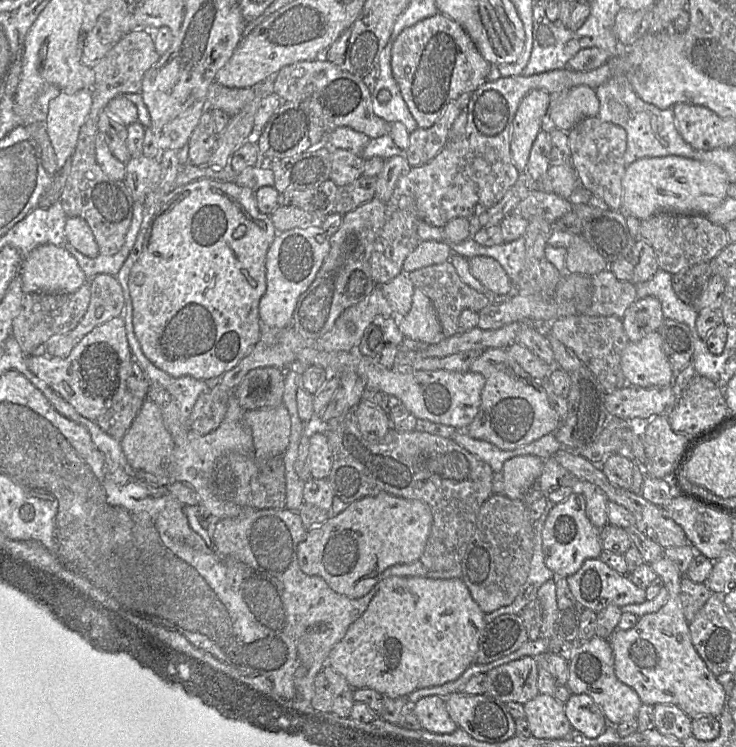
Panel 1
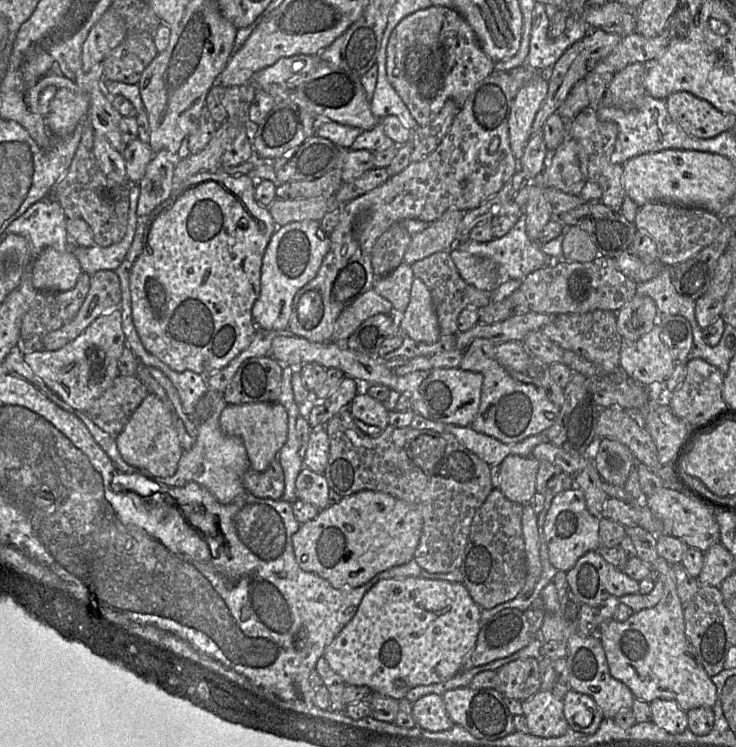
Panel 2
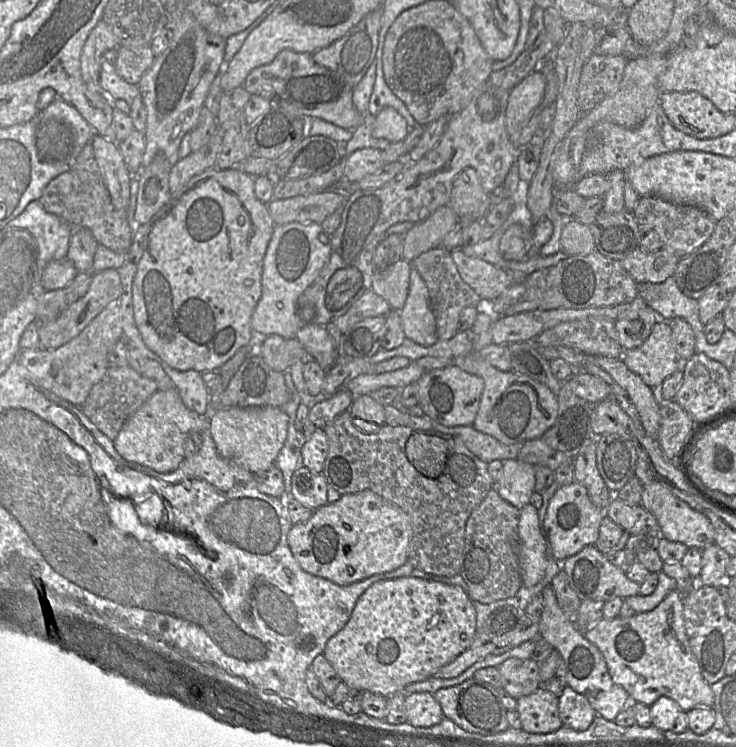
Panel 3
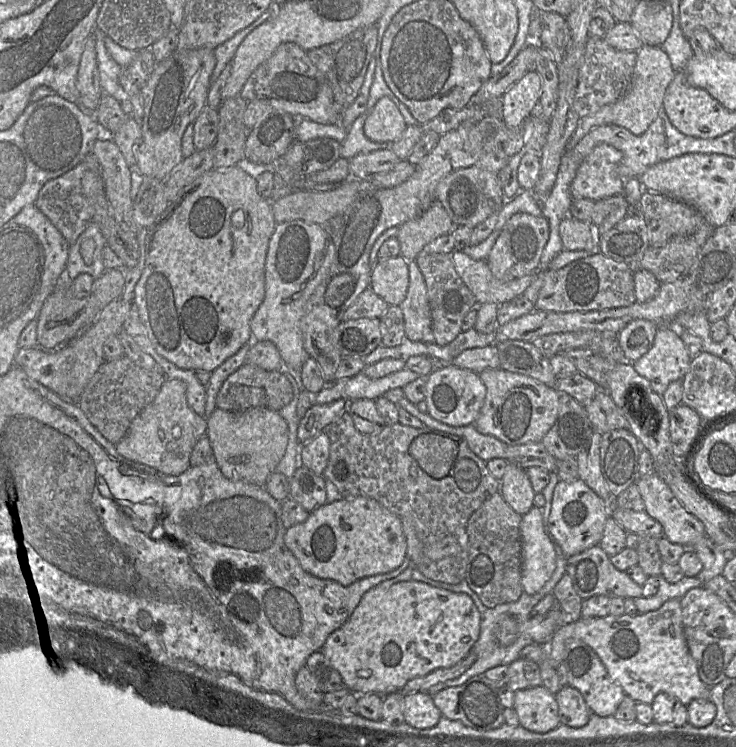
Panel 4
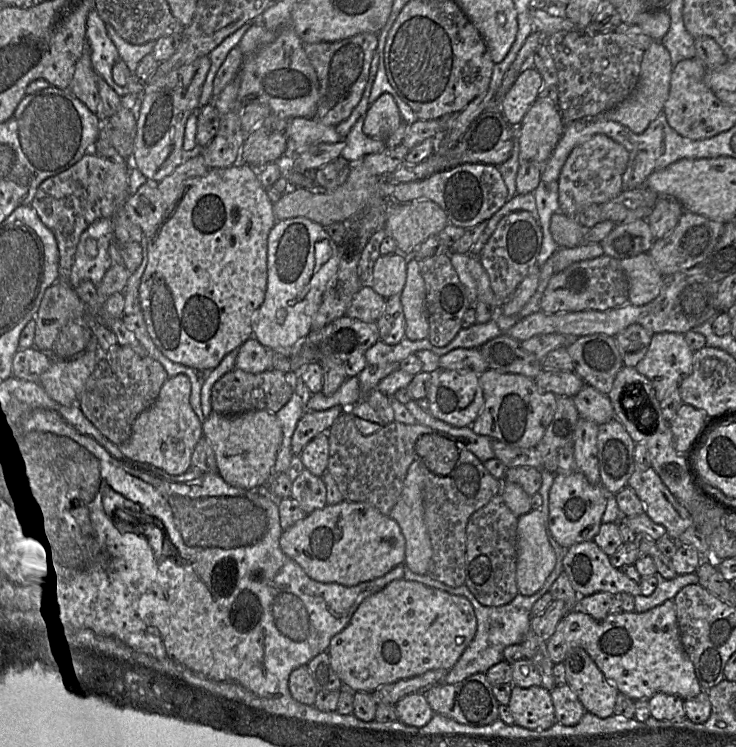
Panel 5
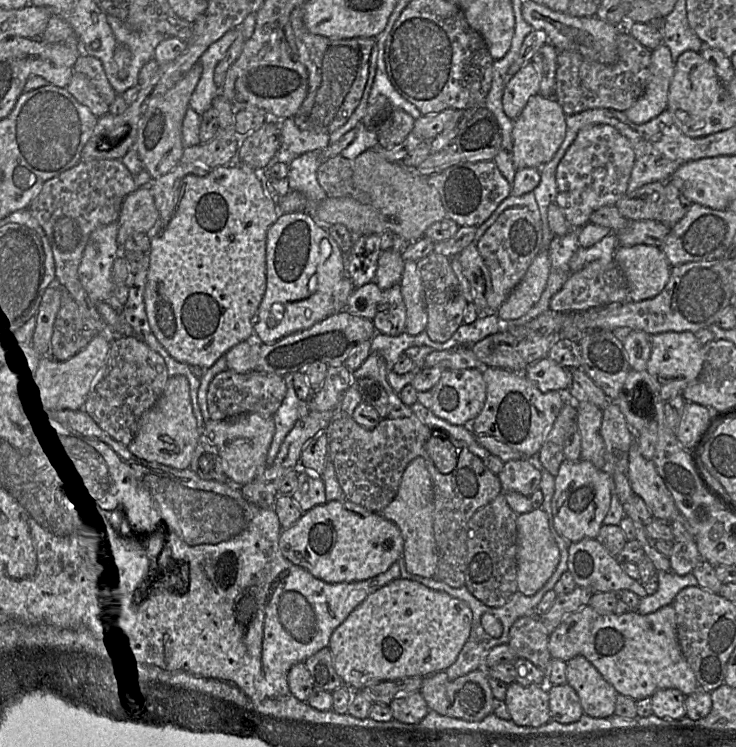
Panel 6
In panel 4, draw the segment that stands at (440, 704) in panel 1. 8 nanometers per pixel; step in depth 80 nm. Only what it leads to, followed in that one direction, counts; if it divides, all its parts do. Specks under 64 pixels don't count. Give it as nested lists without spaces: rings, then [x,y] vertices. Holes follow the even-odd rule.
[[[413,692],[403,696],[404,722],[416,728],[434,726],[441,712],[428,692]]]

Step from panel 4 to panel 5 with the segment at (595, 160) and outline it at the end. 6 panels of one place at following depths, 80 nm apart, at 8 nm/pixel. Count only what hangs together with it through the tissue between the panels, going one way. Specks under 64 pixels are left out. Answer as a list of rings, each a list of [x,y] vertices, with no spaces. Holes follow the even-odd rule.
[[[596,134],[576,146],[567,157],[559,175],[559,211],[575,218],[578,211],[590,204],[602,205],[623,190],[623,174],[629,161],[629,152],[624,146],[603,134]]]

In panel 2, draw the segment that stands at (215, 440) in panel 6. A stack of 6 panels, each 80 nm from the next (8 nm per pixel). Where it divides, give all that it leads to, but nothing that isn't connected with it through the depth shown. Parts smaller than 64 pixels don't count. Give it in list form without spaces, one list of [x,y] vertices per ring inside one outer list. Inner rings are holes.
[[[279,402],[227,404],[220,413],[219,423],[225,435],[242,440],[250,467],[258,472],[265,471],[275,459],[278,459],[278,453],[288,437],[288,413]]]

